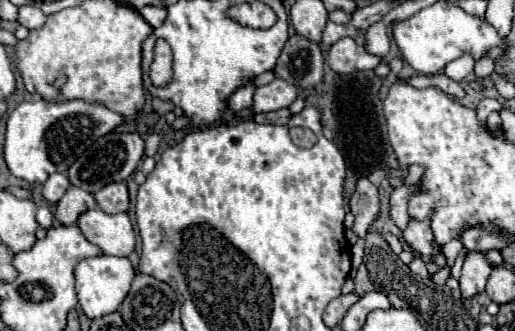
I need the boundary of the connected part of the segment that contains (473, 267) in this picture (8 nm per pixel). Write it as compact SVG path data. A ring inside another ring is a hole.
M471 251L463 263L463 273L459 279L461 293L465 297L473 297L485 291L485 283L491 275L493 267L485 257L485 251Z

